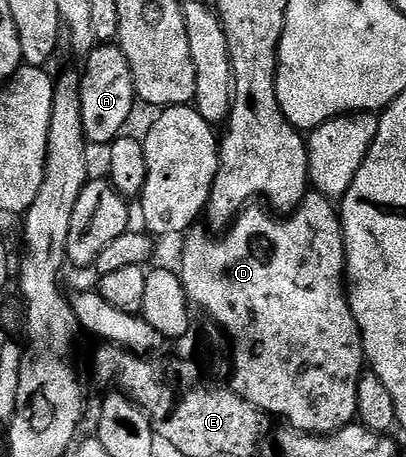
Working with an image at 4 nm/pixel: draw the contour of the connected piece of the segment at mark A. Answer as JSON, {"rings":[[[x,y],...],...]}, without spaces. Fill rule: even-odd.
{"rings":[[[117,43],[98,44],[85,57],[86,69],[81,69],[81,113],[84,114],[84,132],[91,145],[103,144],[109,146],[123,135],[126,123],[134,112],[136,93],[132,66]]]}

